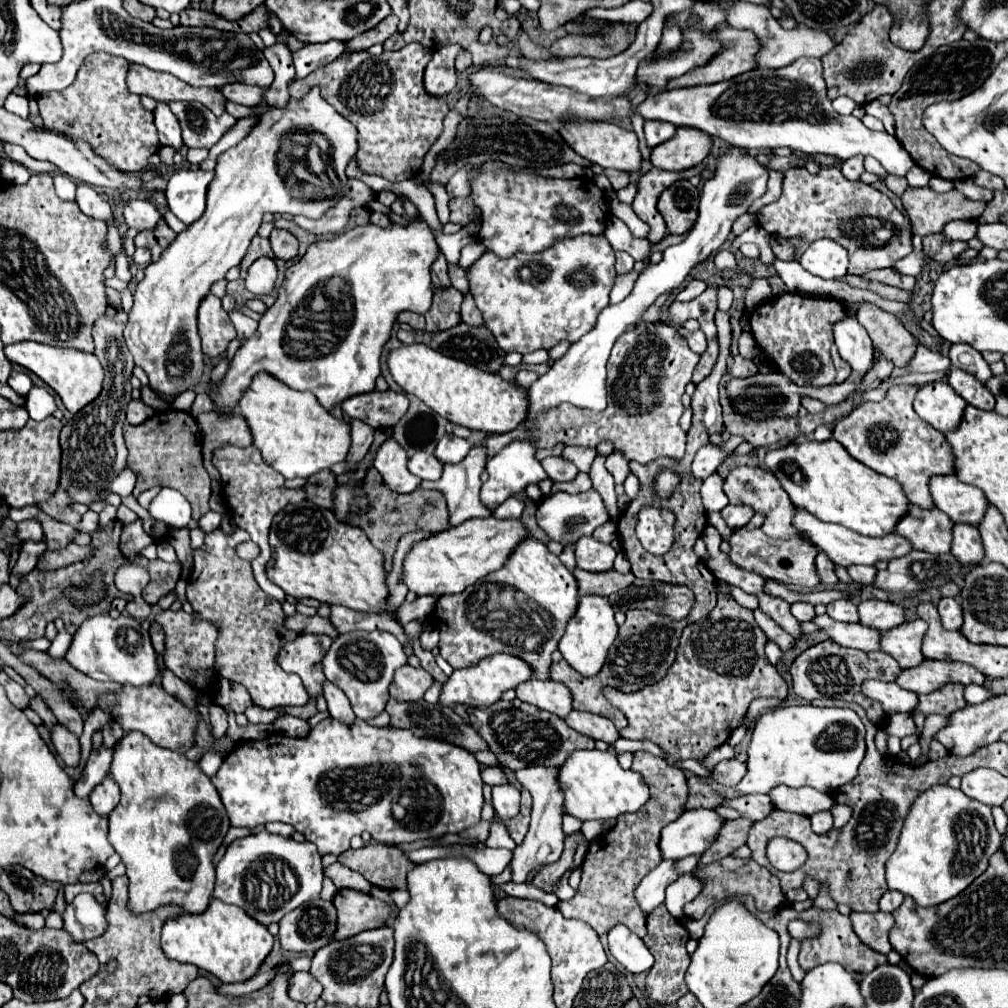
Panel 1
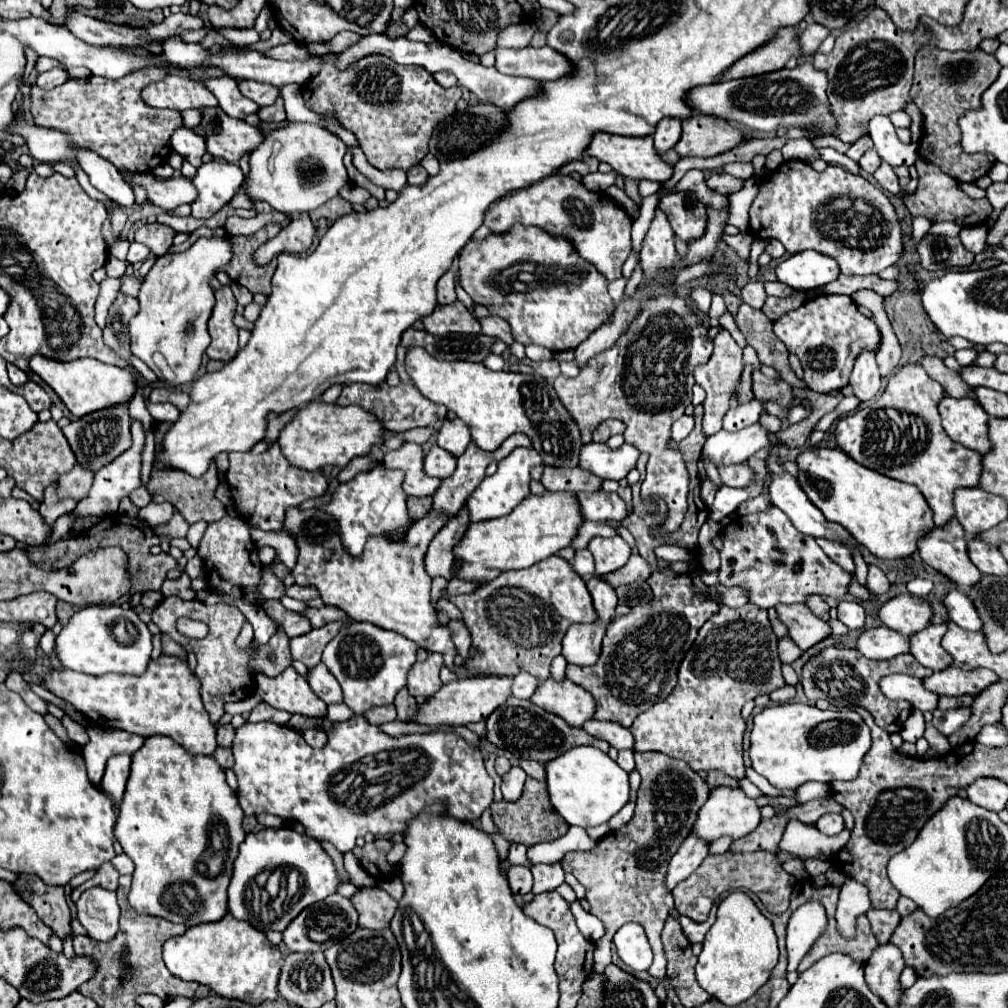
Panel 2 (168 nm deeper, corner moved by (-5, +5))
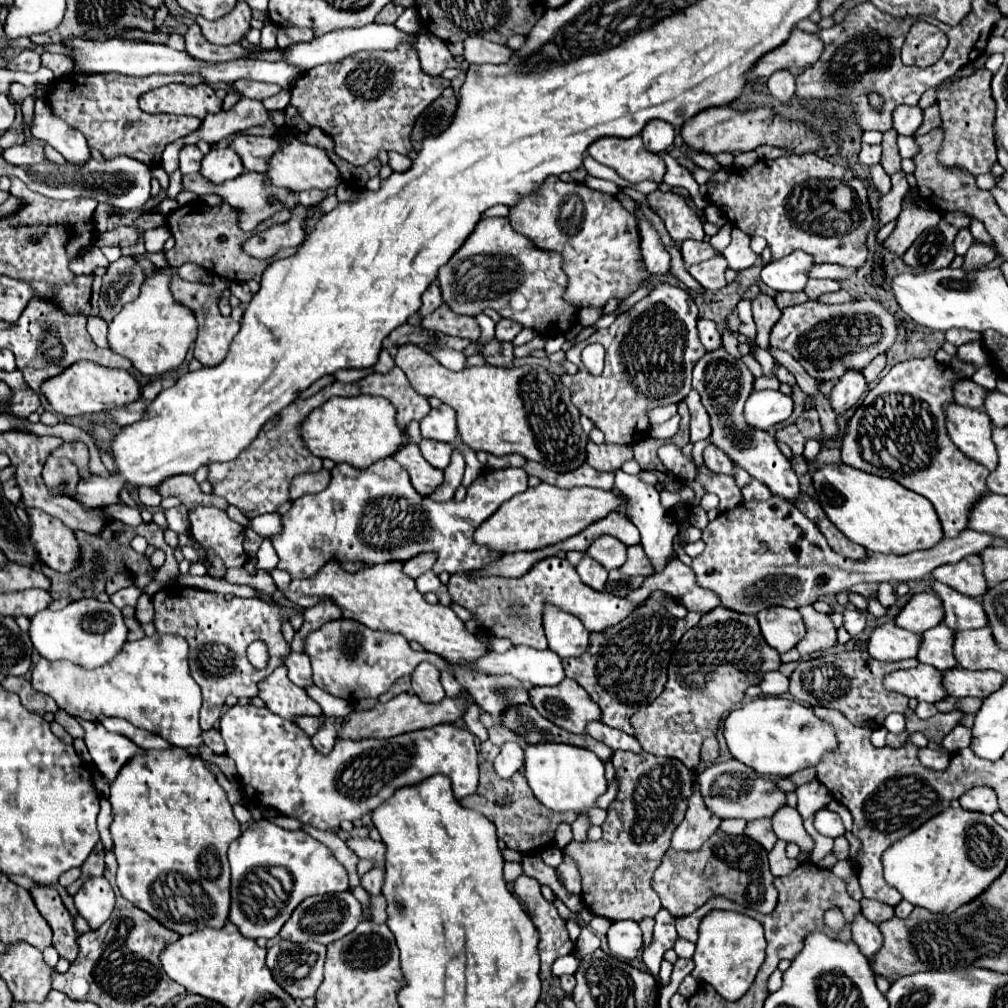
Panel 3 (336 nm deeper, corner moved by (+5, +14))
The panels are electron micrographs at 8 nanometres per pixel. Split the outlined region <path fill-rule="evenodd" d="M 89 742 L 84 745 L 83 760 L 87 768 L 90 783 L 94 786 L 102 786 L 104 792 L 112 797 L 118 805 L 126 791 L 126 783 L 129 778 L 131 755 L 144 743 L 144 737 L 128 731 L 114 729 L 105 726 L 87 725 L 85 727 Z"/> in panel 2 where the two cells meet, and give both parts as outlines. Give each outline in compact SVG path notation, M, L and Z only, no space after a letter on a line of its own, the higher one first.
M90 724L85 729L89 742L84 745L81 755L90 783L94 786L98 786L102 781L108 759L113 755L132 755L144 743L144 737L124 730Z
M113 755L112 758L108 759L108 763L106 763L106 769L100 782L104 792L112 797L118 805L121 803L126 791L130 766L131 755Z

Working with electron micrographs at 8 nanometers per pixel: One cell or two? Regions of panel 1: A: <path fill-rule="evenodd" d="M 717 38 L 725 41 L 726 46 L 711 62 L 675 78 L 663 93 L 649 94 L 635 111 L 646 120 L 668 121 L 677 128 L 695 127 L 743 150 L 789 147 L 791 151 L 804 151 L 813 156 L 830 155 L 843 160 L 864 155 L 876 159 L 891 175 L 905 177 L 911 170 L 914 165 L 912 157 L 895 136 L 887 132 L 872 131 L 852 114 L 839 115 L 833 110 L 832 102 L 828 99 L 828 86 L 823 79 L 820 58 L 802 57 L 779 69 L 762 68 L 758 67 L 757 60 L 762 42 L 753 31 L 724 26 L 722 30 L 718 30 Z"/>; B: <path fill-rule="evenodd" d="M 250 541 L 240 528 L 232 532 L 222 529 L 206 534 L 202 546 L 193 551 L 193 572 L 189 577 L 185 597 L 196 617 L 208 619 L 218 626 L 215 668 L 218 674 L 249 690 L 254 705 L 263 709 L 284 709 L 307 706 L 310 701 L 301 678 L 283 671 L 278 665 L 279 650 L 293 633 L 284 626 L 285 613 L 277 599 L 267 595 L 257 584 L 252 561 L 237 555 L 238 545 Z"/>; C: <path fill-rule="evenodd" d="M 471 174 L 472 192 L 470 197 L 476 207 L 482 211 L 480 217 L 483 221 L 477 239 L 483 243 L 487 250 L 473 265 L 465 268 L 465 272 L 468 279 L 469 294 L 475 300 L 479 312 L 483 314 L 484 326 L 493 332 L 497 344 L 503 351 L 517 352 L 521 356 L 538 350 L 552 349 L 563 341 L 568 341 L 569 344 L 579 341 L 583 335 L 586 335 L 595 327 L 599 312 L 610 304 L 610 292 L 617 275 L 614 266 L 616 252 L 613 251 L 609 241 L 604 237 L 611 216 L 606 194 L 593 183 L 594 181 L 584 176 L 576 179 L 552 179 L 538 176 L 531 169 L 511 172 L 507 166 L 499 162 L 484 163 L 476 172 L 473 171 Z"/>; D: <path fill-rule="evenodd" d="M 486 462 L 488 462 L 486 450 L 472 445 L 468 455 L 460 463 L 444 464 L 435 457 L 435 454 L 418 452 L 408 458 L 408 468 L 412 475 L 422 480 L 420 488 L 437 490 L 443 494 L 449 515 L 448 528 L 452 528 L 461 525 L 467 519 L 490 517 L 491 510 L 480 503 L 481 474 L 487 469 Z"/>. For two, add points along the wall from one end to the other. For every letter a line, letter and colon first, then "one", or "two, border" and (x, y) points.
A: two, border (758, 67), (726, 80), (667, 90)
B: one
C: two, border (603, 234), (562, 236), (542, 250), (517, 251), (506, 257), (487, 250)
D: two, border (444, 464), (442, 473), (437, 480), (427, 480), (424, 478), (422, 480)

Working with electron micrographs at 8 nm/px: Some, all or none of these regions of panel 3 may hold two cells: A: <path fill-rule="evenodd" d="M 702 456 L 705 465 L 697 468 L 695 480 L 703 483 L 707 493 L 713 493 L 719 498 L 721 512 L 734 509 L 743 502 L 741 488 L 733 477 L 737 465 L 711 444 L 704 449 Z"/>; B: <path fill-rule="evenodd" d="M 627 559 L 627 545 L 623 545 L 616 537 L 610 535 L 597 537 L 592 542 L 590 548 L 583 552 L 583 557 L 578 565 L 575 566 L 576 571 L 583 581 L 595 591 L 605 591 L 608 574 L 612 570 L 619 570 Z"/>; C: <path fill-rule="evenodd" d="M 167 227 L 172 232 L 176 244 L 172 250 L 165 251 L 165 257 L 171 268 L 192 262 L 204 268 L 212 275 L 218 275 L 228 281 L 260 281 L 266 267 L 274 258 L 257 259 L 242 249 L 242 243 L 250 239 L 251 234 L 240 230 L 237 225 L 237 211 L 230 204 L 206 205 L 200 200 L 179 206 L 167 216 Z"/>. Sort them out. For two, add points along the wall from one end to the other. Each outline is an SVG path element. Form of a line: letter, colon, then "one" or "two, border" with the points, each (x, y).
A: two, border (704, 465), (714, 473), (732, 476)
B: two, border (584, 552), (589, 554), (608, 572)
C: one

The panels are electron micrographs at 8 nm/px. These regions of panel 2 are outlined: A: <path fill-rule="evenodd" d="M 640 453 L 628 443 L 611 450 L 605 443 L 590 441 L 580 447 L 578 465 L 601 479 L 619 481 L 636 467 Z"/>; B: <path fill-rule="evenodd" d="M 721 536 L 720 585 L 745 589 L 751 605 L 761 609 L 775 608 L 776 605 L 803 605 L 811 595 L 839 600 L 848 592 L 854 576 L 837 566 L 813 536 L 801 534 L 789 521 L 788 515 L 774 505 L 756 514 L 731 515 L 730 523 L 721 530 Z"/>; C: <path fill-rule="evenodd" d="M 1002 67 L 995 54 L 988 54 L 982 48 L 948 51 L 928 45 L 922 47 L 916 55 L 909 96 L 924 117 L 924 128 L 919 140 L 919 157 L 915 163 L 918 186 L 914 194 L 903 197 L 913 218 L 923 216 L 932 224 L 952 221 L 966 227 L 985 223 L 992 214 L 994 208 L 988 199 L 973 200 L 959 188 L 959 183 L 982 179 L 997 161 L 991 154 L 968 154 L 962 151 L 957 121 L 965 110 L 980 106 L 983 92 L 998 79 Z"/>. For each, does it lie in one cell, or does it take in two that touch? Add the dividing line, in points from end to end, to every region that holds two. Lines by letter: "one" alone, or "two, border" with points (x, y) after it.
A: one
B: one
C: two, border (919, 157), (934, 163), (959, 182)

